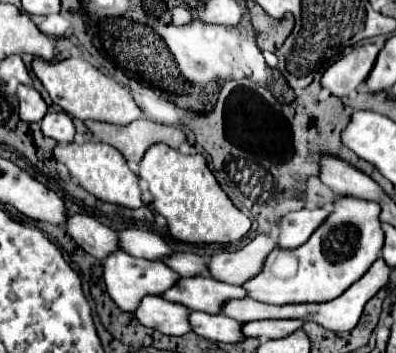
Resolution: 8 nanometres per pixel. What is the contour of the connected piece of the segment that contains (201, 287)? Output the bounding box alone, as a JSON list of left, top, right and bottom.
[163,276,245,314]

